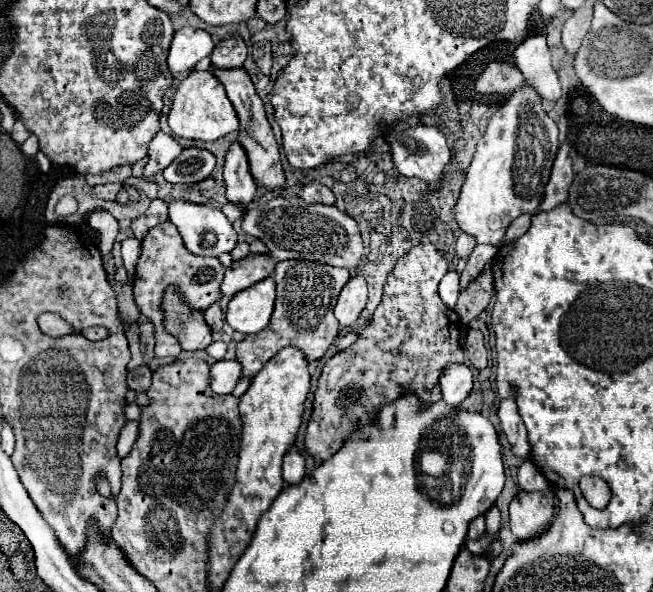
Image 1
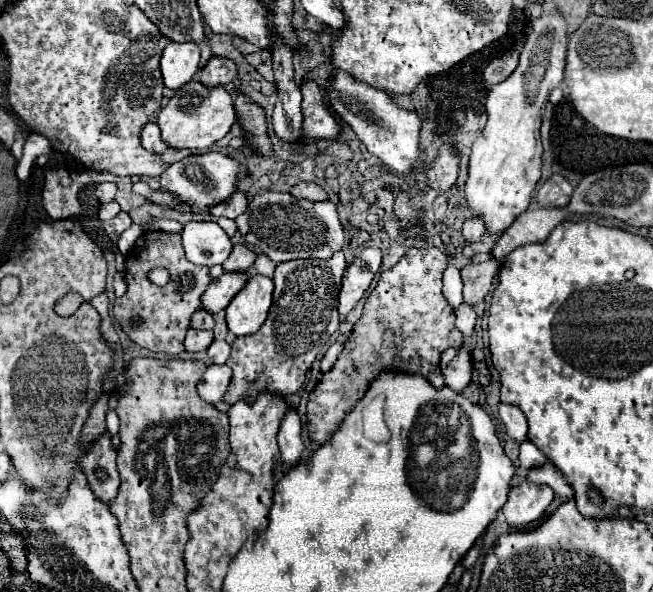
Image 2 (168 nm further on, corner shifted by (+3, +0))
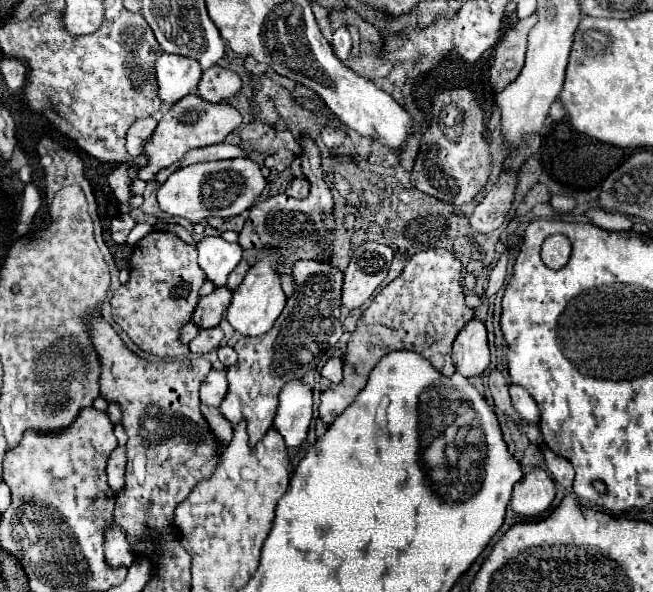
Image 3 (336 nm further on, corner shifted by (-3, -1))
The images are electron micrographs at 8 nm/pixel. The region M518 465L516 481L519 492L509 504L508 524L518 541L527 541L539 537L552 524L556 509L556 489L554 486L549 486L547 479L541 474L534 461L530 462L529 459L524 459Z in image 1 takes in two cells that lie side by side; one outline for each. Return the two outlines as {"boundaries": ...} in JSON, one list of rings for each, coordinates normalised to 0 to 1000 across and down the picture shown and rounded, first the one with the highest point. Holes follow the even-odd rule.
{"boundaries":[[[[802,775],[793,785],[790,813],[796,828],[815,831],[839,826],[841,816],[825,796],[825,789],[818,784],[818,779],[812,780],[810,775]]],[[[841,821],[835,829],[793,829],[778,858],[781,895],[793,914],[821,910],[848,878],[851,826]]]]}

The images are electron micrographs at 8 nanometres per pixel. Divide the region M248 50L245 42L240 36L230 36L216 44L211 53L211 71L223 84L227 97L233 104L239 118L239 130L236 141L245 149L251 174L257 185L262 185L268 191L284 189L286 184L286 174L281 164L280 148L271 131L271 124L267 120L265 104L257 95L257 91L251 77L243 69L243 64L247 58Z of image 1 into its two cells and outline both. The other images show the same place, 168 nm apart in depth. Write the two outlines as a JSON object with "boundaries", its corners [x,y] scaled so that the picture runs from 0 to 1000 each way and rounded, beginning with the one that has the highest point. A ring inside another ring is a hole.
{"boundaries":[[[[352,61],[331,74],[323,90],[325,115],[351,118],[371,115],[380,84],[368,61]]],[[[372,113],[351,118],[325,115],[323,120],[334,132],[335,139],[342,142],[348,164],[361,186],[366,199],[366,230],[361,238],[375,252],[381,284],[394,313],[401,313],[410,323],[433,321],[438,311],[438,294],[430,277],[429,250],[426,250],[420,226],[415,221],[415,209],[409,203],[406,176],[394,160],[395,157],[384,130],[381,130],[381,125],[378,125]]]]}

